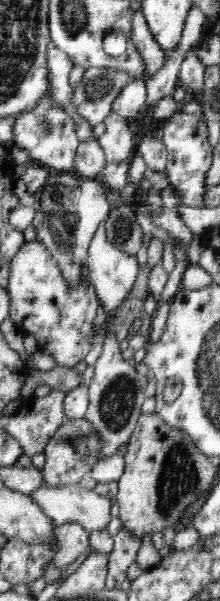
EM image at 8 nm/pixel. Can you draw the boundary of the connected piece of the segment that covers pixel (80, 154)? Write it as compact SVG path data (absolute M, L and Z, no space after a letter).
M90 137L90 141L82 141L77 147L73 172L86 178L100 177L106 163L105 153L99 140Z

